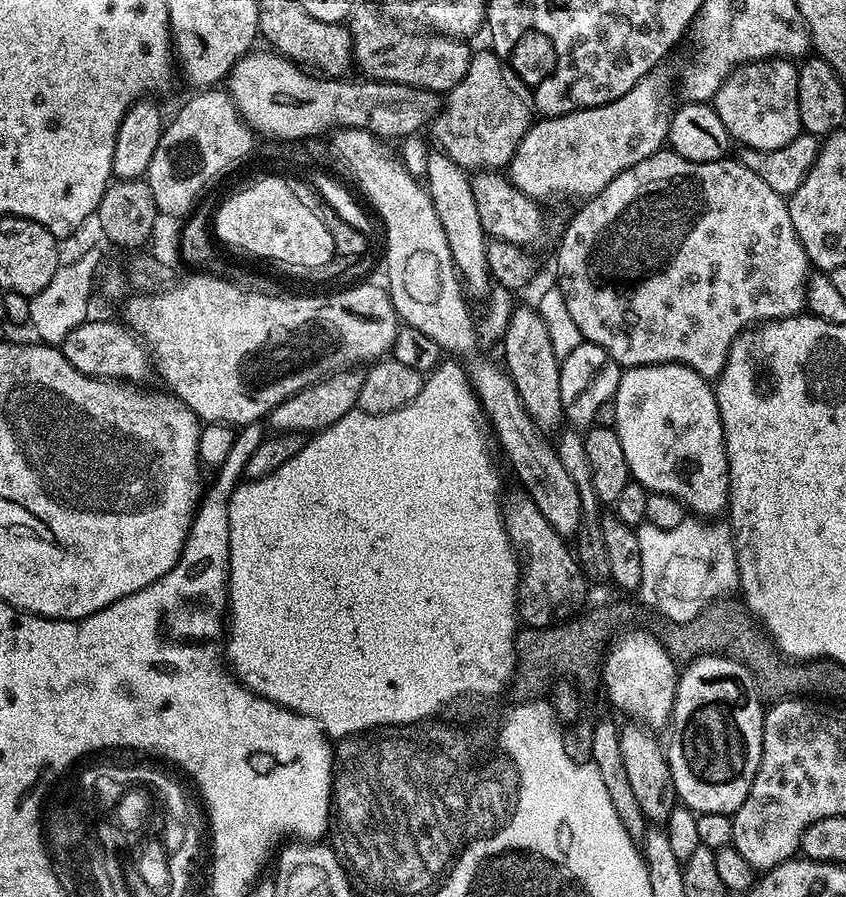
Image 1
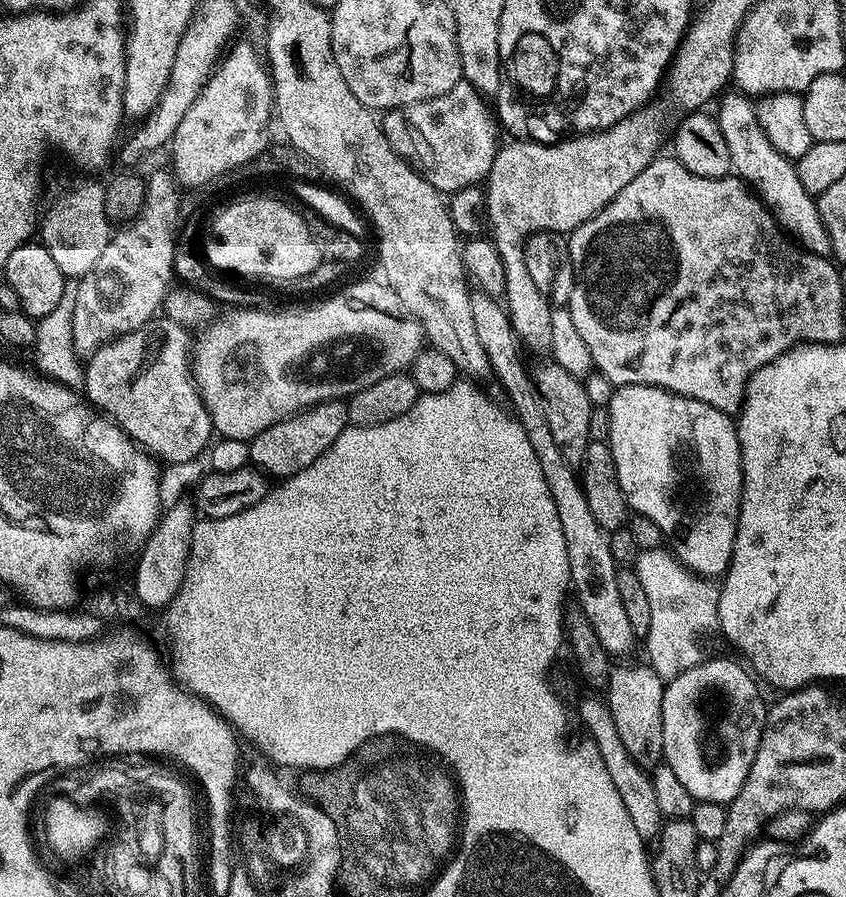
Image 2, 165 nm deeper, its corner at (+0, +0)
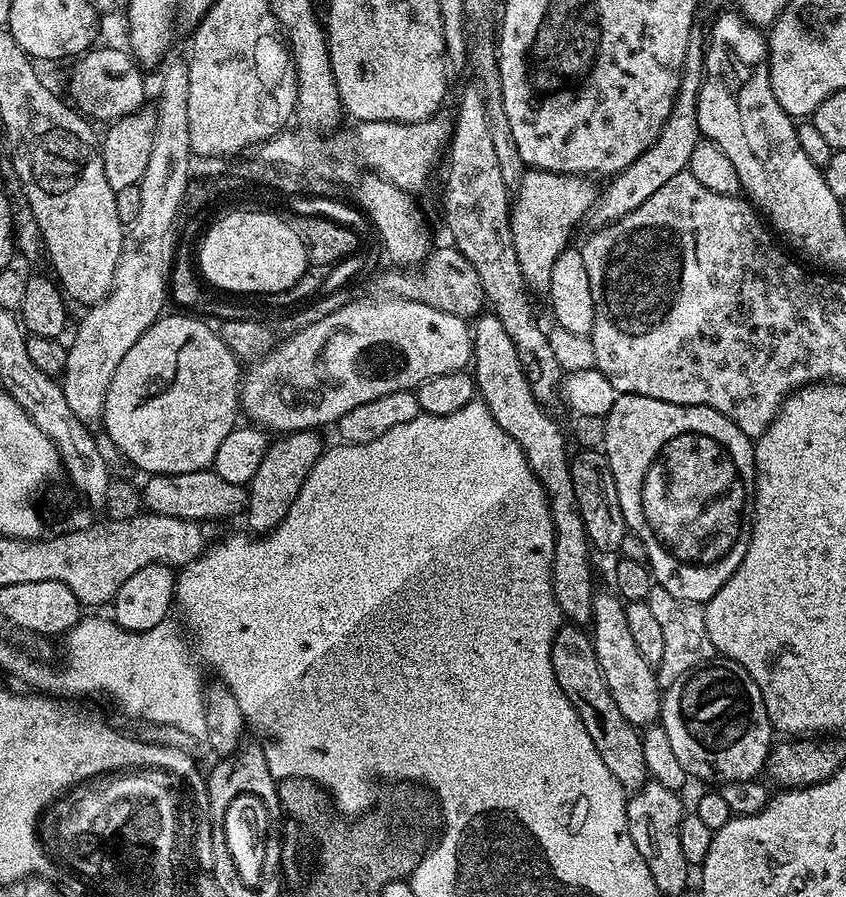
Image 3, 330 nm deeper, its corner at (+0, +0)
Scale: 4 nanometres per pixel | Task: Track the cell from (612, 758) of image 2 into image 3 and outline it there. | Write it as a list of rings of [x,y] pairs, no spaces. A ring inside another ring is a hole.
[[[565,623],[556,631],[552,640],[552,673],[558,686],[562,686],[562,694],[570,698],[570,706],[574,706],[578,718],[582,718],[582,726],[586,726],[586,734],[590,734],[590,742],[594,742],[594,750],[598,750],[602,762],[606,762],[610,774],[618,778],[625,793],[638,791],[650,779],[646,757],[642,755],[641,733],[633,724],[626,722],[626,718],[622,718],[614,698],[610,698],[591,635],[583,627]]]

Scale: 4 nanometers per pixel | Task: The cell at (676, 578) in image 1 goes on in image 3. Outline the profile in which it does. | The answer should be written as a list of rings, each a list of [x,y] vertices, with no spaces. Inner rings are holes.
[[[659,586],[653,587],[647,601],[664,635],[666,646],[662,653],[662,662],[656,668],[656,682],[661,689],[665,689],[678,682],[678,678],[682,678],[682,674],[690,669],[709,663],[717,655],[717,651],[710,642],[710,634],[706,634],[706,618],[701,605],[674,598],[674,594]]]

